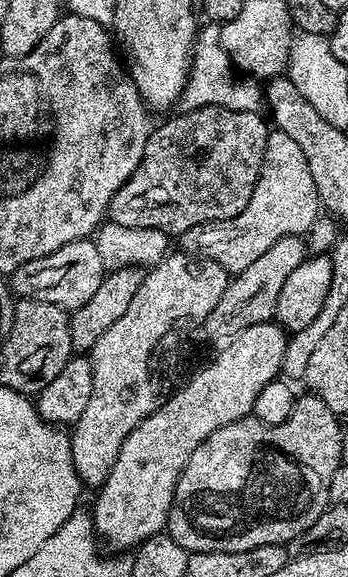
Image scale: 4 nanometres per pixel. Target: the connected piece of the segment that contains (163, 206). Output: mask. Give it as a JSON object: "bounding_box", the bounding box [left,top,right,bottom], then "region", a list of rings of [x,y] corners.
{"bounding_box":[107,106,270,238],"region":[[[202,106],[201,108],[190,108],[179,113],[181,116],[172,116],[165,124],[160,124],[151,129],[146,142],[146,150],[142,150],[142,162],[130,174],[130,178],[114,194],[114,198],[108,207],[107,219],[118,226],[138,226],[139,228],[149,228],[150,230],[162,230],[170,238],[179,238],[186,230],[190,230],[199,224],[208,224],[211,220],[225,220],[234,218],[246,210],[246,202],[250,202],[250,194],[256,185],[256,176],[260,172],[260,164],[264,160],[266,150],[266,138],[270,131],[270,124],[267,119],[263,120],[260,112],[239,112],[230,110],[226,106]]]}

